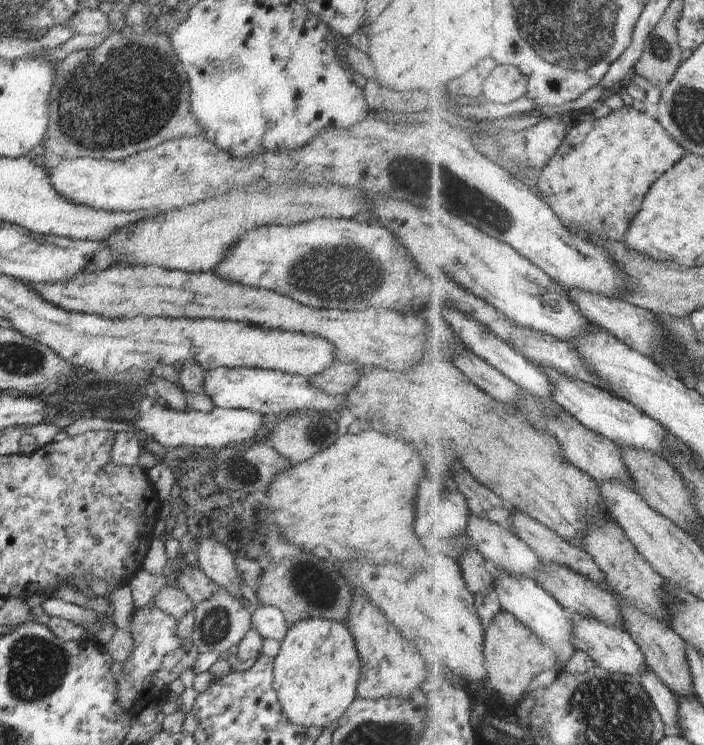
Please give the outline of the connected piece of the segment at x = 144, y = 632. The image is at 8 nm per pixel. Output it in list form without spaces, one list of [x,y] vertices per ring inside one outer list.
[[[156,606],[134,608],[130,615],[131,636],[134,649],[131,658],[122,664],[122,673],[116,675],[119,704],[133,713],[151,702],[164,702],[170,693],[169,684],[179,678],[187,668],[192,668],[199,654],[192,642],[182,643],[177,637],[177,621]]]

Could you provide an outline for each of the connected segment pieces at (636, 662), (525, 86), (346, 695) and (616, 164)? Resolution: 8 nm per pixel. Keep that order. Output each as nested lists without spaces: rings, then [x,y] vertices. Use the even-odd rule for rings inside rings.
[[[571,613],[571,615],[575,618],[575,634],[573,635],[575,648],[588,652],[597,665],[601,665],[605,670],[612,673],[640,679],[649,670],[643,649],[636,643],[635,638],[628,630],[597,619],[592,620],[590,617],[576,613]]]
[[[499,65],[486,80],[483,96],[489,102],[507,104],[529,94],[529,78],[515,65]]]
[[[307,619],[289,628],[273,660],[273,689],[291,724],[327,728],[354,702],[360,681],[360,658],[355,641],[342,621]]]
[[[633,104],[615,110],[608,117],[584,120],[572,128],[559,154],[542,170],[539,190],[559,218],[576,232],[588,232],[594,242],[624,242],[631,231],[631,225],[642,211],[652,186],[675,168],[688,152],[667,132],[657,120],[642,111],[641,105]]]

